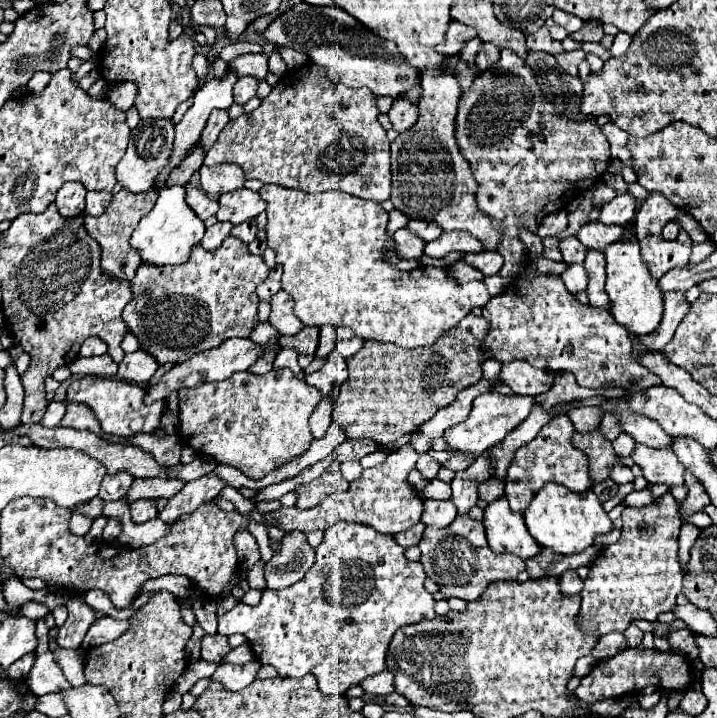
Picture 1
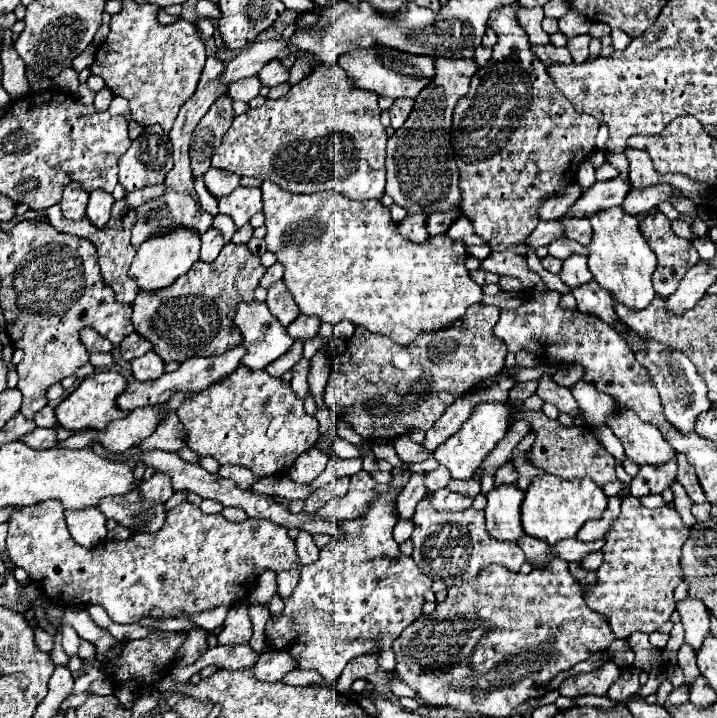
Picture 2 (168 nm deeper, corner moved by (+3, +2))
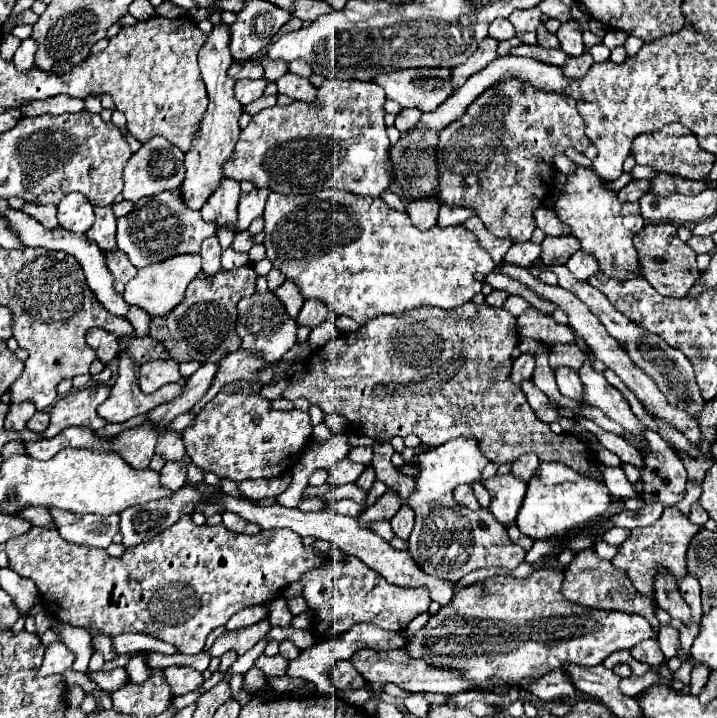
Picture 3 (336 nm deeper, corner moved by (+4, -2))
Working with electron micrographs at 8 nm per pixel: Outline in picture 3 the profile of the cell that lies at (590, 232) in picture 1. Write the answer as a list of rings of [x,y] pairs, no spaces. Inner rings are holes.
[[[539,208],[539,210],[535,210],[535,222],[537,222],[537,226],[547,234],[547,236],[565,236],[565,234],[571,234],[571,226],[567,226],[567,224],[563,224],[561,220],[559,220],[559,216],[555,214],[555,210],[551,210],[551,208]]]

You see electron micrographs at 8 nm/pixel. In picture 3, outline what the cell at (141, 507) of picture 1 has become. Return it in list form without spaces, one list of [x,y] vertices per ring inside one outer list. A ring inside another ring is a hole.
[[[185,458],[181,462],[165,462],[165,466],[161,470],[161,484],[163,484],[163,488],[169,488],[173,492],[179,490],[179,488],[183,488],[185,486],[185,480],[187,480],[185,466],[189,462],[191,462],[189,458]]]

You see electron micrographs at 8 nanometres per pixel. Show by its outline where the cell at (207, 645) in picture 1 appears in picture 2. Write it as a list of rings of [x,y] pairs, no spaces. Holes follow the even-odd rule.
[[[240,644],[240,646],[216,646],[216,648],[208,648],[202,658],[186,668],[180,668],[180,672],[172,672],[172,678],[178,682],[188,682],[192,674],[200,672],[202,668],[214,664],[218,668],[224,670],[238,670],[238,668],[252,668],[256,666],[256,658],[260,654],[254,652],[248,644]]]

